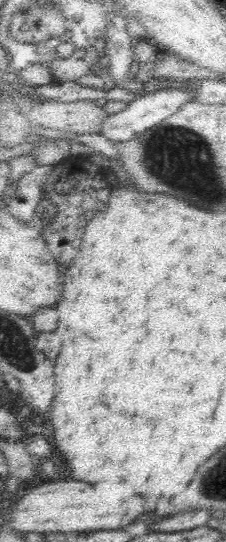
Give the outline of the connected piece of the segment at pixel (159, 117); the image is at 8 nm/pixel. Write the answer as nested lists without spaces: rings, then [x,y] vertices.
[[[161,89],[159,91],[147,93],[137,96],[133,101],[128,103],[124,110],[116,114],[110,114],[103,120],[101,124],[100,138],[106,138],[106,143],[111,146],[118,146],[123,142],[129,142],[133,138],[137,138],[139,134],[143,134],[145,130],[149,130],[152,126],[157,126],[159,122],[169,118],[171,114],[175,114],[185,102],[197,99],[195,93],[191,89]]]

